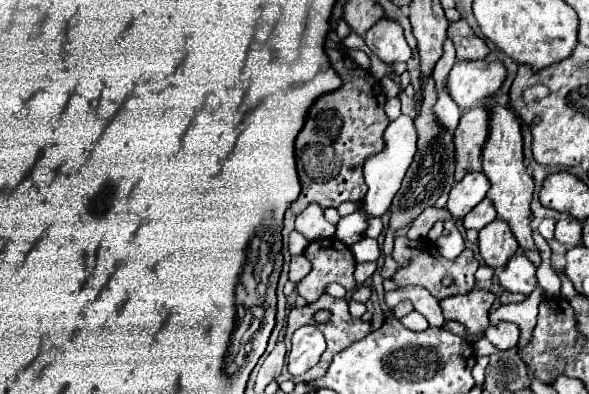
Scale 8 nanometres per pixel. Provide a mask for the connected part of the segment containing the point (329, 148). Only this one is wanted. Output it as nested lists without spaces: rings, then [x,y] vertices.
[[[326,48],[326,54],[342,76],[342,86],[322,94],[310,106],[306,124],[296,138],[296,162],[302,192],[298,200],[290,204],[294,214],[300,214],[310,202],[320,204],[322,208],[336,208],[342,202],[362,202],[368,190],[362,178],[362,164],[370,154],[384,148],[382,134],[390,124],[390,118],[384,112],[386,96],[380,82],[370,72],[358,68],[346,52]]]

